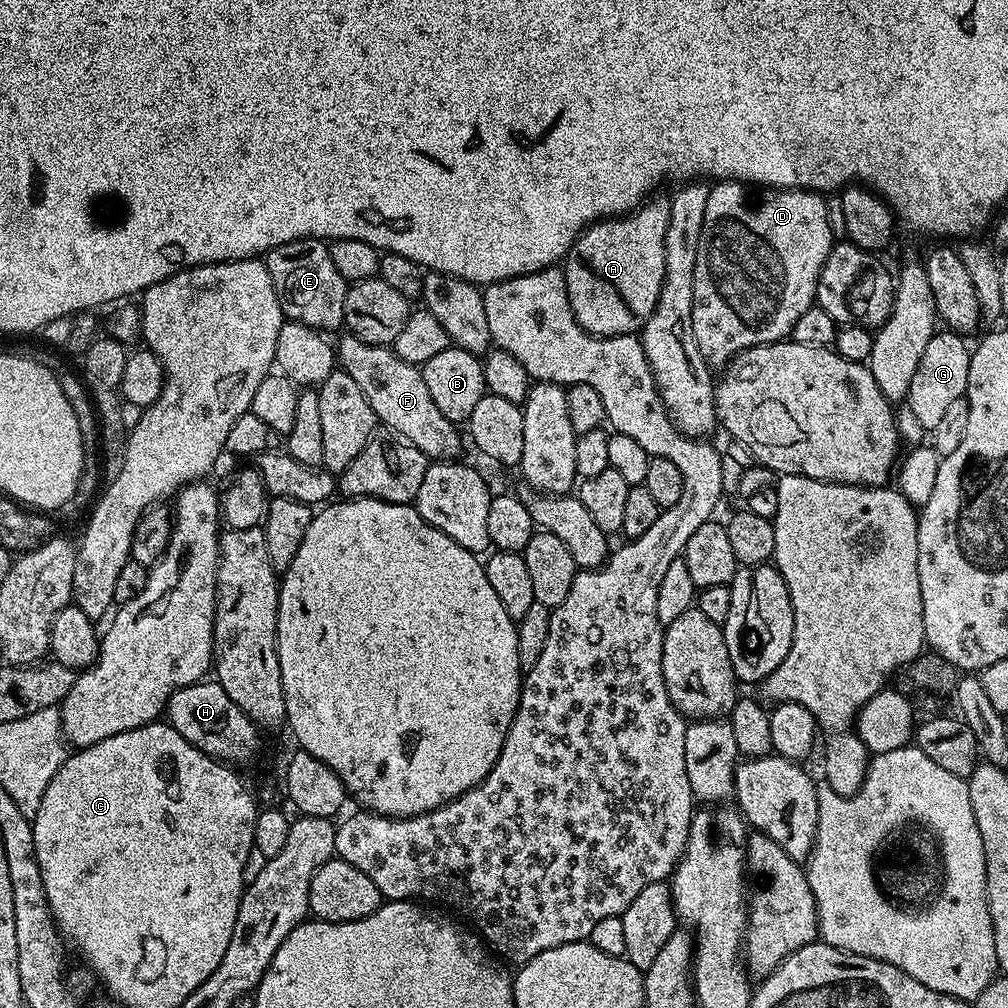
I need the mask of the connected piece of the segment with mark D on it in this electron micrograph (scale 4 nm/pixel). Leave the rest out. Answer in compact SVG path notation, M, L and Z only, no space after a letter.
M725 180L712 184L710 199L706 201L706 222L702 222L702 238L698 242L698 262L694 262L694 338L702 358L713 369L720 370L741 352L759 344L775 344L791 337L794 322L806 314L816 304L816 283L822 266L830 254L834 237L832 224L828 221L828 204L819 192L809 192L802 188L765 188L741 184L738 180Z

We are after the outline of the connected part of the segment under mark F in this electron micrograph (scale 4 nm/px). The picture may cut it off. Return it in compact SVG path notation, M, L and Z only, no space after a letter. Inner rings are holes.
M344 334L340 344L338 340L338 364L346 374L350 374L350 378L354 378L354 382L358 382L362 394L366 394L366 402L370 402L370 410L374 410L377 421L387 431L408 440L433 461L459 457L456 456L460 452L457 425L438 410L434 398L430 398L424 373L417 365L398 358L391 347L367 344L351 334Z

